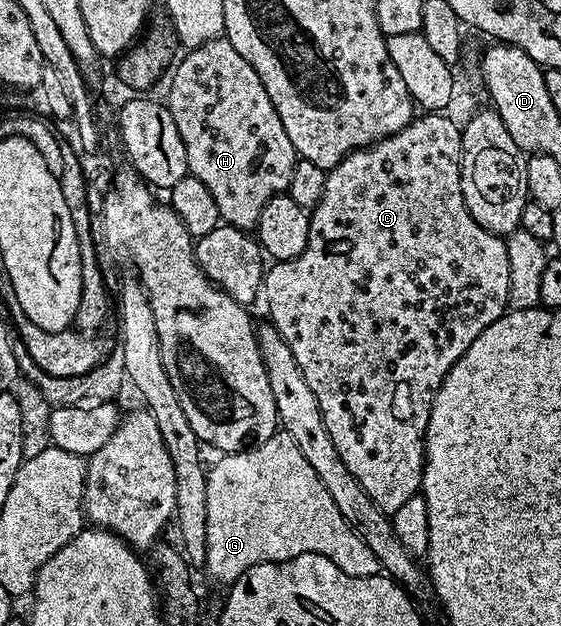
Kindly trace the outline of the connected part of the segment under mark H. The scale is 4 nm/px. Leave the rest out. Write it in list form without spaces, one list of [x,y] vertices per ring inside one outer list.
[[[206,39],[203,46],[184,53],[181,64],[179,59],[171,71],[173,80],[169,83],[167,106],[179,129],[179,137],[183,137],[183,149],[187,149],[189,174],[211,189],[211,197],[215,197],[215,205],[219,205],[222,224],[252,232],[267,201],[288,192],[299,158],[297,150],[291,145],[291,137],[287,137],[287,129],[283,129],[283,121],[279,121],[275,105],[271,105],[271,97],[267,97],[267,89],[263,89],[263,81],[259,81],[259,73],[251,69],[229,39]]]

